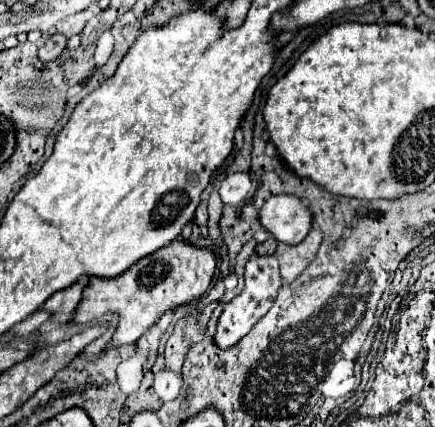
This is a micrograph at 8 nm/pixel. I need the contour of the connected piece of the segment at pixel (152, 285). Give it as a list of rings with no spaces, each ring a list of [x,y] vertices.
[[[177,238],[165,248],[159,248],[157,252],[127,268],[121,276],[111,280],[91,276],[83,290],[83,300],[77,306],[73,322],[91,322],[103,312],[117,312],[119,328],[113,336],[113,344],[133,344],[163,316],[165,310],[177,308],[191,302],[193,298],[203,296],[209,288],[215,264],[215,254],[209,248],[197,248],[195,244]]]

